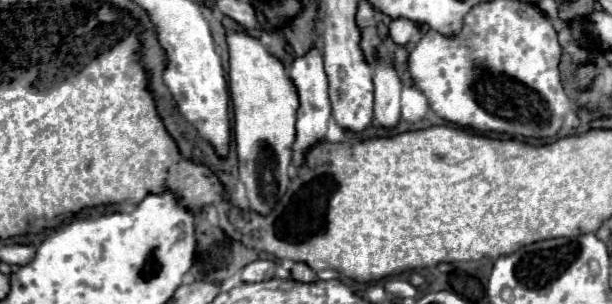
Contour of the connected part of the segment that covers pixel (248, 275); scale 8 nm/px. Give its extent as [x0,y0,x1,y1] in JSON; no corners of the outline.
[242,260,290,282]

